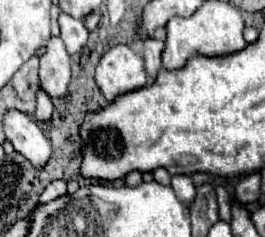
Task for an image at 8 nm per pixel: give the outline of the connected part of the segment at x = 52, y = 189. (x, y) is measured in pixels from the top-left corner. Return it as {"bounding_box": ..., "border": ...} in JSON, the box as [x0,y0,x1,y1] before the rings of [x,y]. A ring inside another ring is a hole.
{"bounding_box":[41,179,67,203],"border":[[[61,179],[61,181],[51,181],[47,187],[45,187],[45,191],[41,193],[41,203],[49,203],[49,201],[53,201],[53,199],[57,199],[57,197],[61,197],[61,195],[65,195],[67,193],[67,183]]]}

